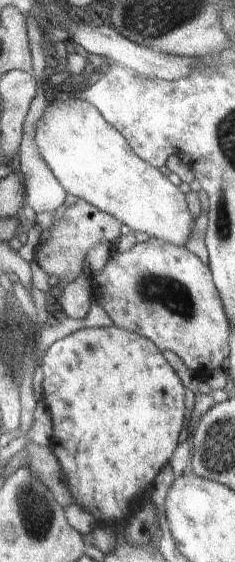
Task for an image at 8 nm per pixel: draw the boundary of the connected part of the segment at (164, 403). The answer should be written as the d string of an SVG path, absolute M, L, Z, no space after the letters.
M115 325L84 328L59 339L47 349L39 365L43 370L42 400L53 415L51 447L62 464L77 503L91 511L100 525L122 525L148 503L154 479L164 465L170 463L183 440L188 409L181 376L157 343Z

